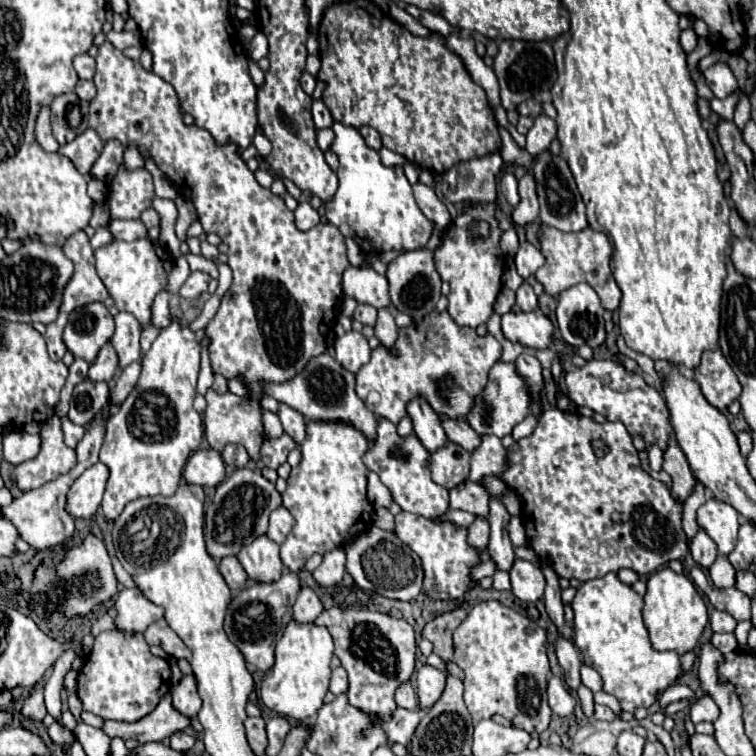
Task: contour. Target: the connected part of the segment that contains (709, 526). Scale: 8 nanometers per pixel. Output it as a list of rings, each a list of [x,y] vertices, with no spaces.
[[[719,499],[705,501],[697,509],[697,525],[705,529],[705,533],[717,543],[719,553],[729,555],[735,549],[737,531],[739,531],[739,515],[731,505]]]

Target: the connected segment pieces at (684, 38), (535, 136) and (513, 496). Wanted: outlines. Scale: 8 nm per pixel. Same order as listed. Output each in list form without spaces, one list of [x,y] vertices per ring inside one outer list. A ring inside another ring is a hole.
[[[685,29],[683,33],[681,33],[681,49],[685,51],[685,53],[691,53],[693,49],[695,49],[695,45],[697,45],[697,35],[693,33],[693,29]]]
[[[539,115],[535,119],[535,125],[527,133],[527,147],[525,149],[535,157],[537,153],[545,151],[551,145],[551,141],[555,139],[555,135],[557,135],[555,121],[549,119],[547,115]]]
[[[509,491],[509,495],[503,501],[511,515],[521,515],[521,497],[515,491]]]

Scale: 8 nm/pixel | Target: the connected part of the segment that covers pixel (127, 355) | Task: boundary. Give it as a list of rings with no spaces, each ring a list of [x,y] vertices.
[[[121,311],[115,315],[115,335],[111,341],[119,355],[119,371],[125,369],[125,365],[141,359],[139,333],[141,333],[141,325],[131,313]]]

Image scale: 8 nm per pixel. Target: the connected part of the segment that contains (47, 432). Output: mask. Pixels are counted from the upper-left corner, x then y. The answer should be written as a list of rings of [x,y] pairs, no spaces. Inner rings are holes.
[[[53,415],[41,425],[41,451],[37,457],[15,467],[15,481],[21,491],[37,489],[63,473],[69,473],[77,459],[75,451],[63,443],[61,417]]]

